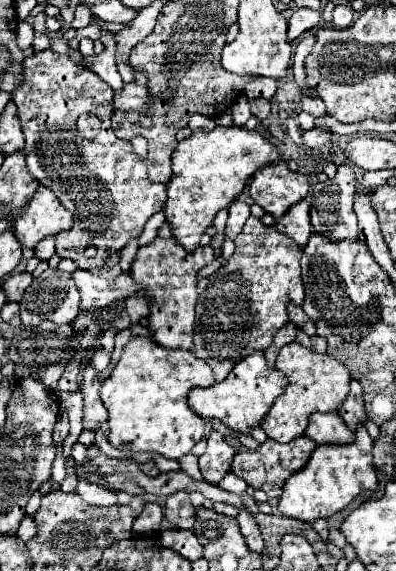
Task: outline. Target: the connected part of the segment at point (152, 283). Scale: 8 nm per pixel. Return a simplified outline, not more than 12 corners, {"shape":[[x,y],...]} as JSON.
{"shape":[[143,246],[131,276],[151,294],[149,332],[191,348],[197,272],[213,248]]}

